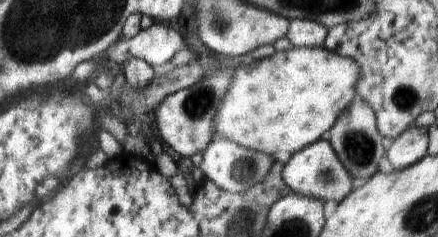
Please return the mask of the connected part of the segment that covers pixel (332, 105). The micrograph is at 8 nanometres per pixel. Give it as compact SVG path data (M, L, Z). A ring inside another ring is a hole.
M293 47L275 51L270 57L240 64L232 74L230 92L222 102L221 110L214 118L216 136L230 139L239 146L275 156L281 150L295 154L326 137L335 120L341 116L350 102L355 100L358 78L361 77L358 63L343 58L335 51L323 47Z

